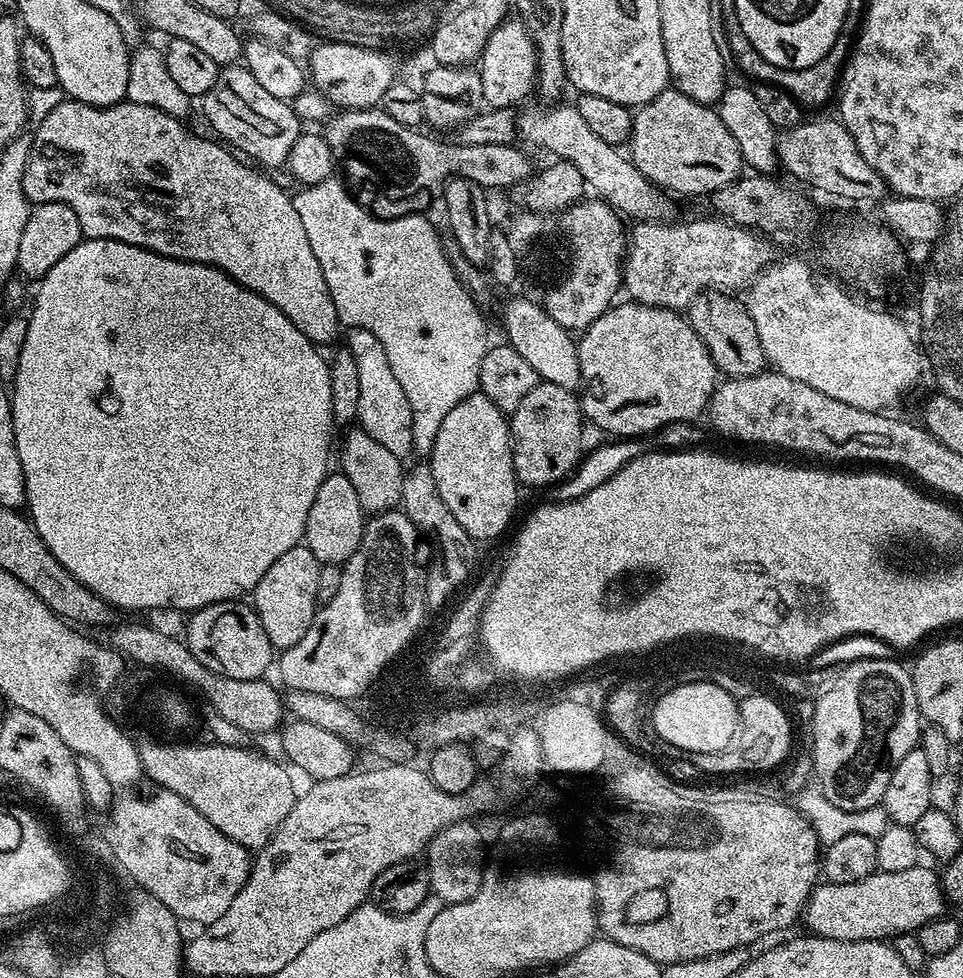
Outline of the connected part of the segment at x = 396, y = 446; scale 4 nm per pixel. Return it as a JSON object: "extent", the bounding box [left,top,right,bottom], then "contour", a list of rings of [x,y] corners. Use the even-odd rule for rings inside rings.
{"extent":[346,328,413,458],"contour":[[[348,328],[346,332],[346,346],[354,354],[358,362],[358,424],[365,428],[372,438],[382,442],[390,454],[401,458],[413,455],[412,443],[412,411],[410,402],[406,400],[406,393],[394,378],[394,370],[390,366],[390,358],[386,358],[386,350],[368,328]]]}

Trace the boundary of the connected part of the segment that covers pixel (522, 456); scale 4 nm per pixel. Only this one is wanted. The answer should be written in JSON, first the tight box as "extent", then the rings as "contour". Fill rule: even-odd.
{"extent":[510,382,582,488],"contour":[[[541,382],[537,384],[534,390],[530,390],[530,394],[526,394],[526,398],[522,398],[522,402],[518,406],[518,410],[511,413],[510,431],[512,434],[512,461],[514,462],[514,470],[516,471],[516,479],[521,485],[529,484],[532,488],[544,488],[547,486],[555,486],[565,479],[577,467],[578,461],[582,456],[580,445],[580,435],[582,433],[582,413],[580,410],[579,399],[571,391],[564,389],[562,386]]]}

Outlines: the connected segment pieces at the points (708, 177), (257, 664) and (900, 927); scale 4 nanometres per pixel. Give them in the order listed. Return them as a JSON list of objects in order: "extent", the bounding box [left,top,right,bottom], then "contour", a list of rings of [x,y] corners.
[{"extent":[626,86,745,197],"contour":[[[675,86],[659,92],[649,104],[639,105],[632,118],[632,134],[626,148],[633,166],[651,184],[684,196],[707,197],[708,193],[739,180],[745,167],[738,142],[726,130],[719,111],[694,102],[694,98],[682,94]]]},{"extent":[186,599,274,680],"contour":[[[239,599],[223,600],[195,609],[187,617],[186,643],[190,654],[194,654],[194,658],[198,658],[202,666],[206,666],[206,670],[214,670],[214,674],[226,678],[259,680],[271,664],[273,667],[274,649],[270,638],[266,638],[266,630],[262,630],[262,622],[255,607],[248,602],[240,603],[244,602]]]},{"extent":[802,866,946,940],"contour":[[[917,866],[910,870],[897,872],[874,871],[866,878],[855,880],[849,884],[817,883],[802,913],[803,923],[808,923],[807,931],[824,940],[882,940],[915,933],[926,922],[936,920],[945,915],[946,901],[944,891],[940,889],[940,877],[934,871]]]}]

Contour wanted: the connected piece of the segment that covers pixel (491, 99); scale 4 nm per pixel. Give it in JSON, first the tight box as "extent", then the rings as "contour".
{"extent":[478,18,536,109],"contour":[[[507,18],[490,34],[478,59],[484,104],[488,108],[515,109],[536,87],[536,48],[519,18]]]}

